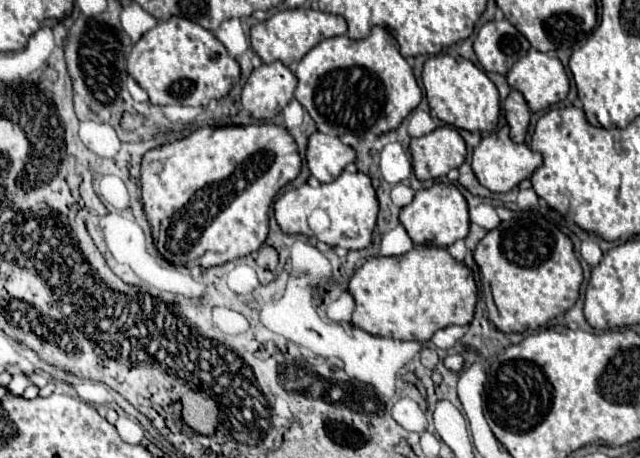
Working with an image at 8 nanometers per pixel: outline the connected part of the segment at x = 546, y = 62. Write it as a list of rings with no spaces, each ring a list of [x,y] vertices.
[[[534,48],[528,50],[528,54],[524,58],[514,62],[514,66],[508,72],[508,84],[514,90],[524,94],[532,112],[546,110],[550,106],[554,106],[556,102],[564,100],[568,96],[568,90],[570,90],[570,80],[566,76],[566,70],[564,70],[562,62],[554,54],[544,54],[544,52],[538,52]]]

